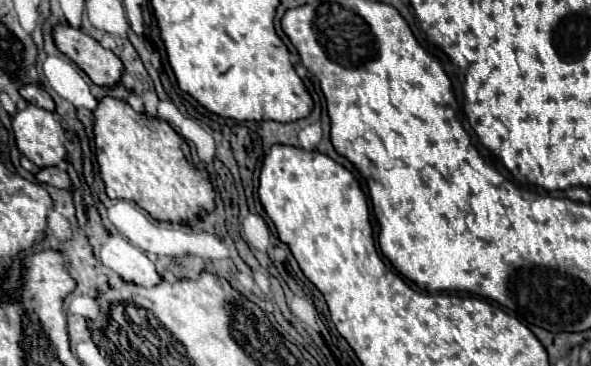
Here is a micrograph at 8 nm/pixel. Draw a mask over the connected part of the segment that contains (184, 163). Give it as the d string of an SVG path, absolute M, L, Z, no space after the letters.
M103 97L93 111L101 179L111 199L131 199L159 221L187 225L215 209L215 189L205 169L195 169L191 147L161 119L137 113L129 103Z

